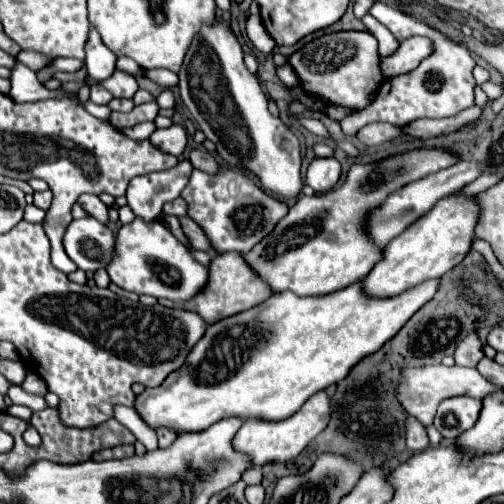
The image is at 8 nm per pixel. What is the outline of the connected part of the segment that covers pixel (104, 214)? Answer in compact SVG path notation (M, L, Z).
M82 194L82 196L78 198L78 204L80 204L90 216L94 216L96 220L100 220L102 224L108 222L108 206L106 206L98 196L94 196L94 194Z

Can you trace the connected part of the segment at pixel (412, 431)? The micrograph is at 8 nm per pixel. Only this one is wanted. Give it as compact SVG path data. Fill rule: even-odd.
M410 418L406 422L406 444L412 452L424 452L430 444L426 428L416 418Z

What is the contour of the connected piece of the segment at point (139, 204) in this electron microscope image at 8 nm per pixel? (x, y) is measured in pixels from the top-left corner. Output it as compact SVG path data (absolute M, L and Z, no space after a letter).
M190 160L178 162L168 172L152 172L150 176L136 176L126 190L128 206L142 220L156 220L162 206L180 196L192 174Z

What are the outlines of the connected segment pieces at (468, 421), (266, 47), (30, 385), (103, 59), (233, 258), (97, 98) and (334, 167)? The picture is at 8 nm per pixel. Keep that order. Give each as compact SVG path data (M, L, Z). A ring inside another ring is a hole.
M468 396L448 398L438 406L434 426L446 440L454 440L476 424L480 410L482 410L482 402L476 398L468 398Z
M252 14L252 16L246 20L246 32L248 32L248 38L250 38L254 50L256 50L258 54L262 54L262 56L270 56L270 46L274 46L274 40L272 40L270 34L266 32L260 14Z
M28 374L26 376L26 380L20 384L26 392L30 392L30 394L38 394L38 396L46 396L46 392L48 392L48 388L46 388L46 382L42 380L42 378L38 378L36 374Z
M92 28L90 30L90 38L86 42L86 66L88 66L88 74L96 80L106 80L114 74L114 66L116 64L116 56L114 52L110 52L104 42L100 40L98 32Z
M220 252L210 262L208 282L202 288L202 292L194 300L186 302L182 308L198 312L198 316L202 316L202 320L210 326L226 316L234 316L236 312L254 308L256 304L260 304L262 300L266 300L270 296L272 296L272 292L268 290L268 286L262 284L262 280L250 270L250 266L242 260L242 256L238 252Z
M94 84L94 86L90 86L90 100L96 104L108 104L112 100L112 94L104 86Z
M314 158L306 172L306 184L316 192L330 192L342 174L342 166L336 158Z

